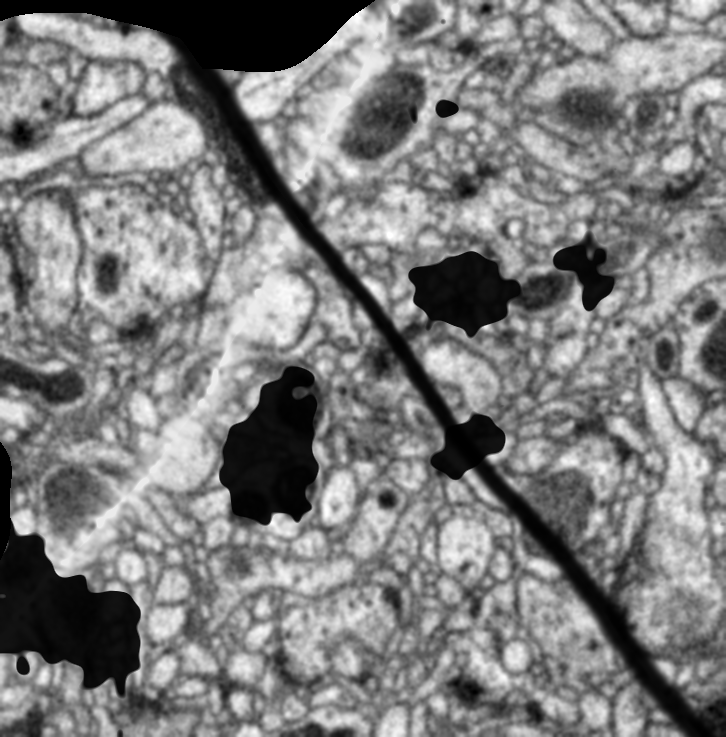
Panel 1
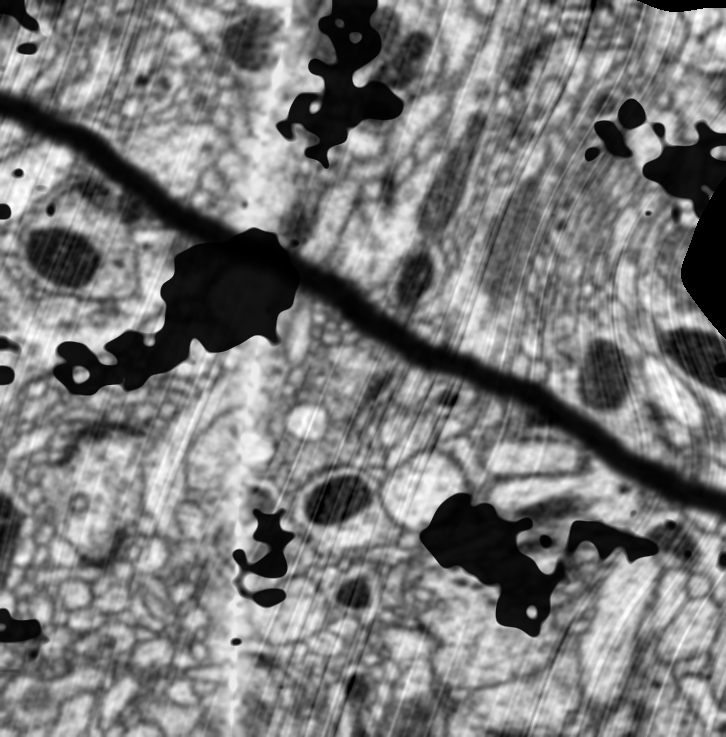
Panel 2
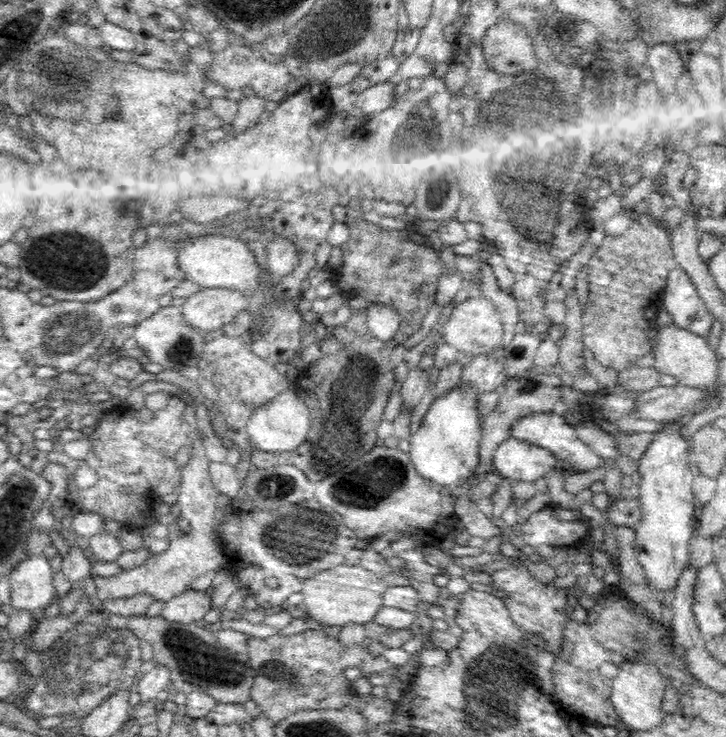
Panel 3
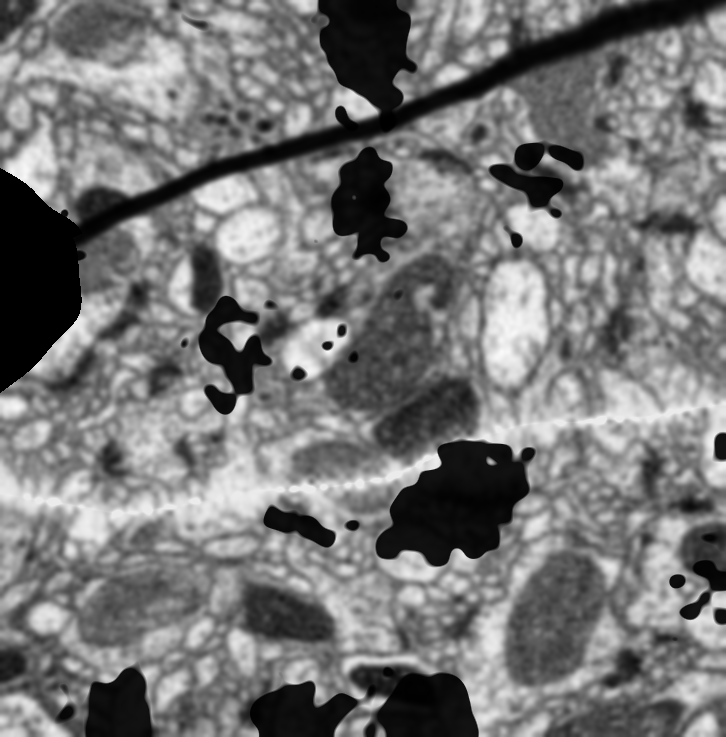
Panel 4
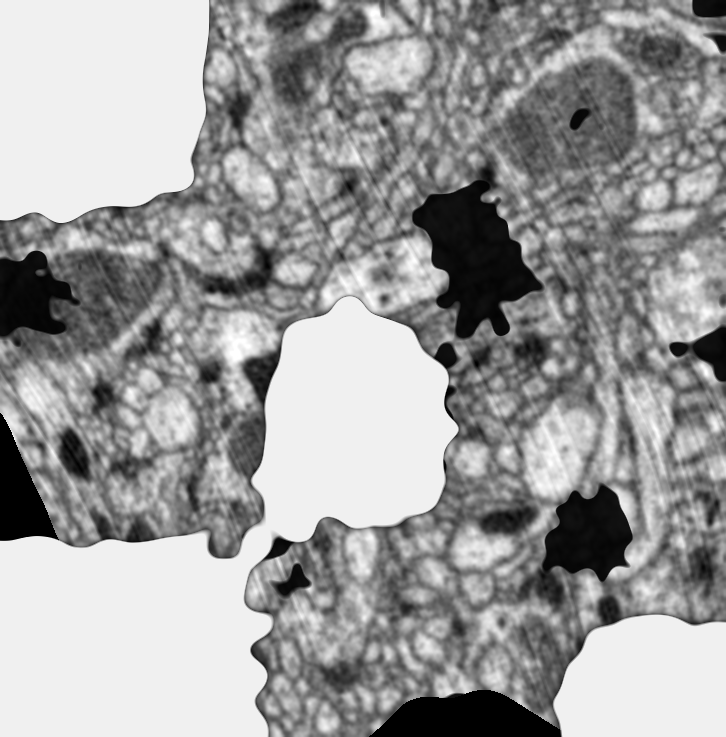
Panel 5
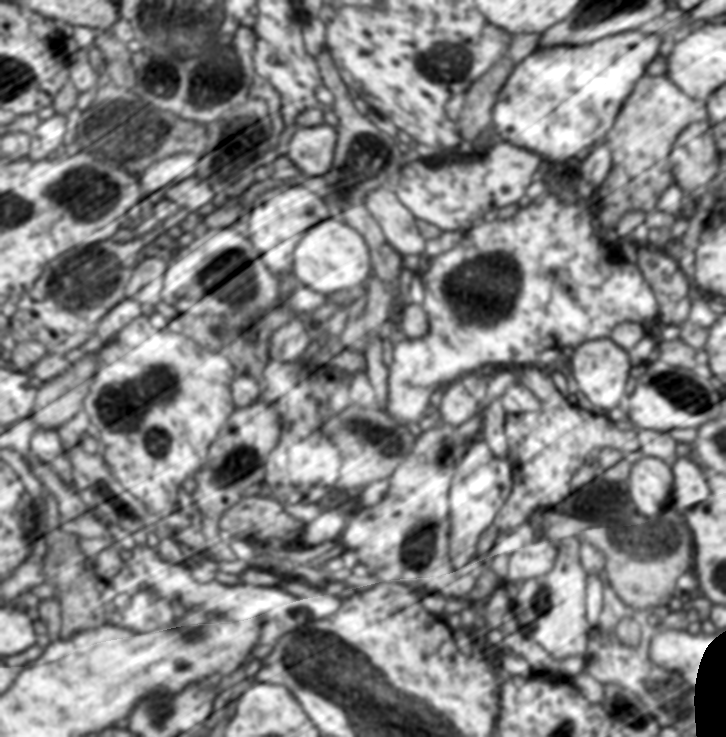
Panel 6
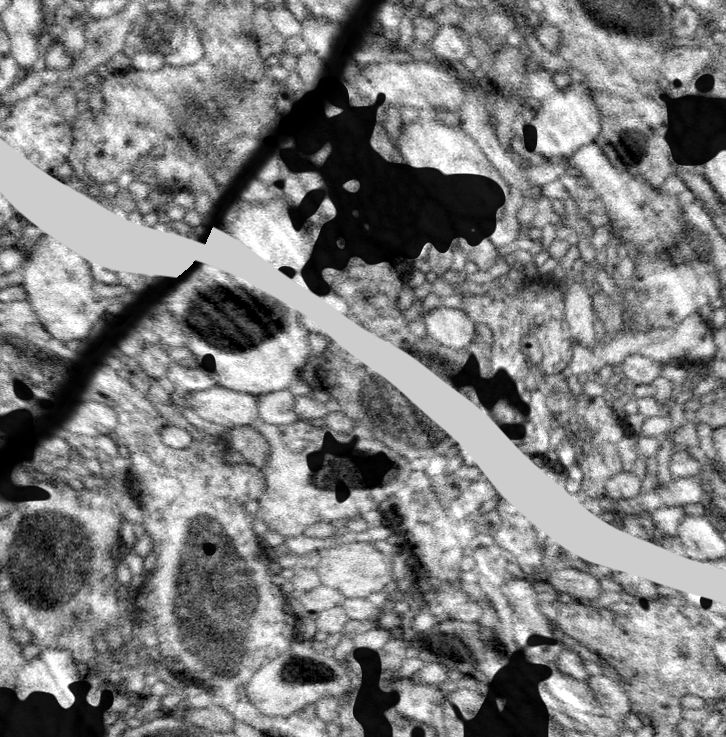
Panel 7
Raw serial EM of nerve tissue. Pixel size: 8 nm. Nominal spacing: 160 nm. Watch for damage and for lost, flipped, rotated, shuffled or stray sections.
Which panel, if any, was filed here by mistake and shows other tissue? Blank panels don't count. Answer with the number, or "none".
6

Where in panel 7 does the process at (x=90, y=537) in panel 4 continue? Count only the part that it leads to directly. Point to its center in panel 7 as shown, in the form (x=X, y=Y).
(x=698, y=537)

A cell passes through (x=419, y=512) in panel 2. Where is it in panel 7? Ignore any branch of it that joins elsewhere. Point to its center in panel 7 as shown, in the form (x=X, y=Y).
(x=238, y=314)

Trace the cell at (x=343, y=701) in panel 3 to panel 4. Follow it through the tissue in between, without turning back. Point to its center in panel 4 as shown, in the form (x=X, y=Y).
(x=361, y=610)

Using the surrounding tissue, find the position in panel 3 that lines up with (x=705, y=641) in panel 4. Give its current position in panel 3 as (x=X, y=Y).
(x=625, y=730)

